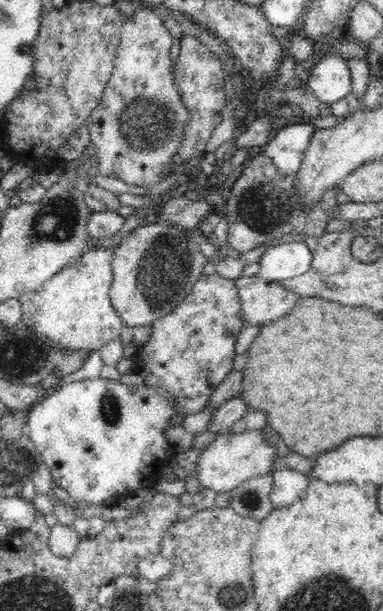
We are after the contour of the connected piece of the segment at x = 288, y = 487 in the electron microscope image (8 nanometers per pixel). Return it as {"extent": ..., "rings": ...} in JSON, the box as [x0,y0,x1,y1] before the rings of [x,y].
{"extent":[269,468,311,509],"rings":[[[290,468],[272,471],[272,494],[269,495],[274,509],[285,508],[302,498],[308,489],[311,480],[306,479],[304,473],[294,472]]]}

